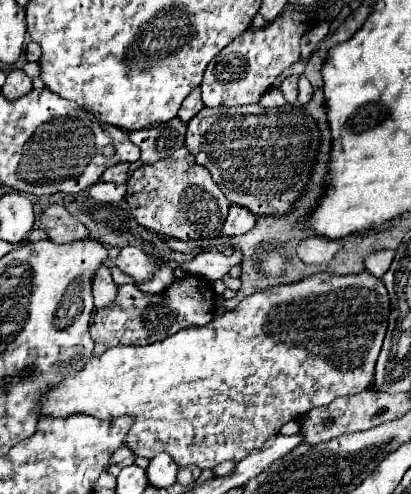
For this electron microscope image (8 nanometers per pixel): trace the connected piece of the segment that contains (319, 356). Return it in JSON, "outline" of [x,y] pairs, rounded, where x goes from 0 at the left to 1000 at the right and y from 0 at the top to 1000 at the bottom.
{"outline":[[[876,549],[876,553],[847,553],[847,557],[803,557],[803,553],[764,553],[754,561],[740,561],[720,573],[696,573],[696,577],[667,577],[652,585],[637,585],[628,593],[618,593],[613,601],[599,601],[594,609],[579,613],[574,626],[550,630],[545,638],[521,642],[511,654],[487,658],[487,662],[457,662],[443,666],[438,674],[355,698],[355,702],[326,702],[326,698],[287,698],[273,702],[263,711],[253,711],[243,723],[224,723],[195,751],[185,751],[180,759],[165,759],[156,771],[146,771],[146,779],[122,783],[102,808],[97,808],[97,828],[92,836],[102,844],[141,844],[141,840],[224,840],[253,852],[273,852],[282,844],[302,844],[316,840],[326,848],[321,868],[311,872],[311,885],[302,885],[302,901],[331,921],[331,925],[355,925],[370,929],[380,917],[409,917],[428,941],[482,941],[487,949],[511,949],[540,933],[589,933],[608,913],[633,909],[642,901],[642,893],[652,893],[662,881],[681,877],[681,864],[691,856],[701,856],[706,848],[725,848],[740,844],[740,836],[749,836],[754,828],[783,824],[808,816],[818,804],[837,804],[837,800],[866,800],[886,787],[900,783],[905,775],[905,755],[910,755],[910,739],[939,678],[939,658],[944,658],[944,634],[949,634],[949,609],[944,609],[944,589],[934,585],[934,573],[915,561],[905,561],[895,549]]]}

